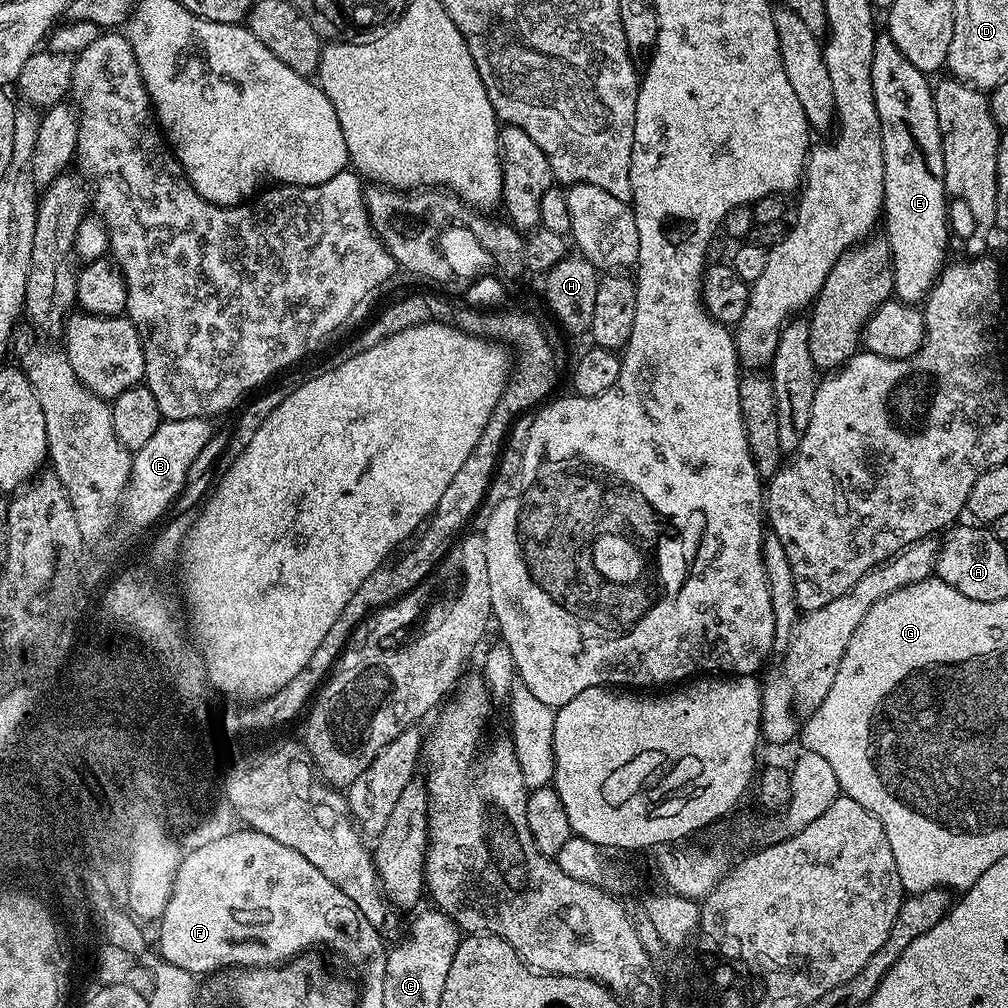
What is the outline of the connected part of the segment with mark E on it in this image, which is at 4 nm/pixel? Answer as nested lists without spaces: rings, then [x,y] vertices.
[[[877,35],[874,42],[874,62],[872,63],[872,81],[874,82],[874,102],[878,106],[878,122],[882,126],[882,158],[884,159],[884,211],[882,213],[882,224],[884,228],[883,235],[886,237],[890,246],[890,254],[892,255],[892,268],[894,270],[894,284],[892,290],[895,299],[901,300],[904,304],[913,306],[919,305],[928,299],[928,291],[934,287],[936,280],[940,277],[940,273],[946,267],[946,259],[944,255],[948,252],[948,204],[950,205],[950,197],[944,191],[944,151],[942,150],[942,134],[938,130],[938,114],[934,110],[934,98],[932,97],[934,88],[930,83],[929,77],[922,70],[918,70],[918,66],[914,66],[914,62],[910,62],[910,58],[906,58],[906,54],[902,54],[902,50],[898,50],[898,46],[894,46],[894,42],[888,35]]]

